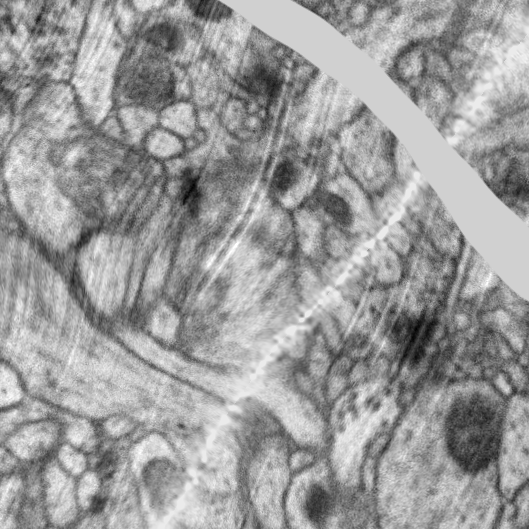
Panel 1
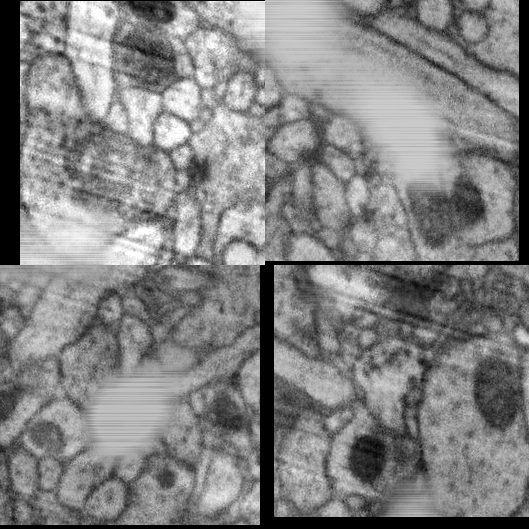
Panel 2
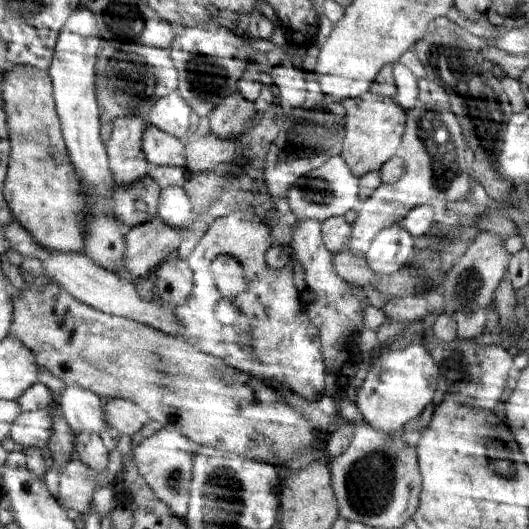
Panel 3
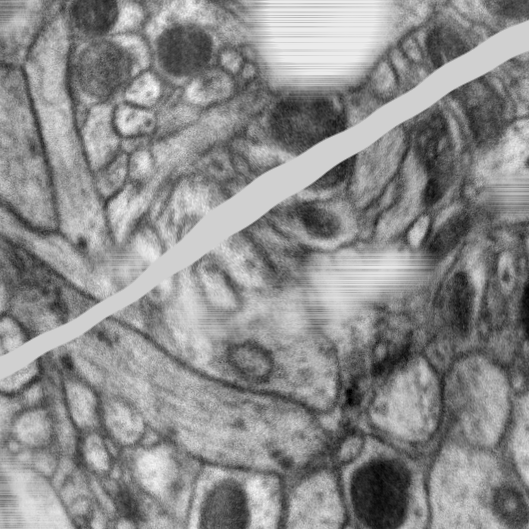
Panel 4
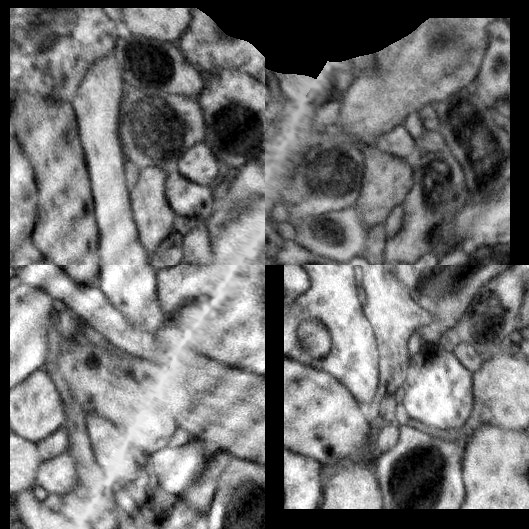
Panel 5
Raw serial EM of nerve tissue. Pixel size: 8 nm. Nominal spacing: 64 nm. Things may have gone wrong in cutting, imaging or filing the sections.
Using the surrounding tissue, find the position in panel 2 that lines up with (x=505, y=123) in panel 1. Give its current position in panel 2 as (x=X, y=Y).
(x=205, y=363)

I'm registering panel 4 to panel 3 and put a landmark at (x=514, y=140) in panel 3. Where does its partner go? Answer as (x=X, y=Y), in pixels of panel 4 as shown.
(x=513, y=141)

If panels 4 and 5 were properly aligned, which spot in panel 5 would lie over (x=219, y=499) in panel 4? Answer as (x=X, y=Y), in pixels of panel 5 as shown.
(x=243, y=492)

